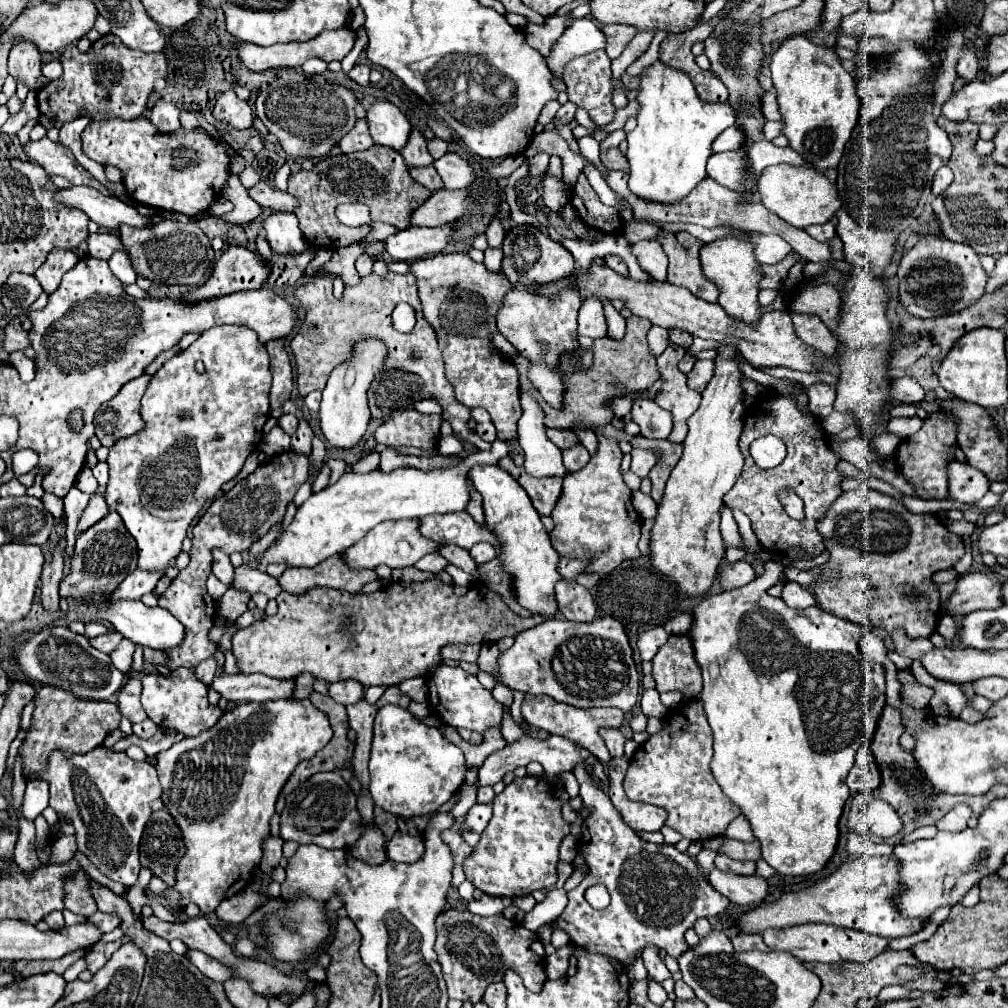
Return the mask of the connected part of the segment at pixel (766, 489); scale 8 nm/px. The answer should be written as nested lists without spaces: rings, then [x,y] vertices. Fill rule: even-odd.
[[[776,390],[768,392],[766,396],[758,398],[746,414],[744,430],[740,436],[740,450],[746,458],[744,470],[732,486],[732,490],[724,496],[724,504],[730,508],[740,508],[750,518],[758,542],[770,552],[782,554],[792,548],[798,548],[806,550],[806,554],[822,554],[824,542],[816,532],[816,522],[824,516],[828,506],[842,494],[840,482],[844,476],[838,472],[840,458],[830,450],[826,434],[818,426],[818,420],[812,416],[812,412],[802,410],[792,398],[792,394],[780,394]],[[764,434],[778,436],[784,444],[788,444],[788,456],[780,466],[772,470],[760,470],[748,452],[750,442]],[[780,488],[792,488],[798,496],[802,496],[806,514],[804,520],[796,522],[784,512],[784,508],[780,508],[780,502],[776,500],[776,492]]]

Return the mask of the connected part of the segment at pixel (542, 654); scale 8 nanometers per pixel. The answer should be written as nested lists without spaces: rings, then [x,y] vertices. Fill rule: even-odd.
[[[606,616],[592,622],[568,622],[554,618],[516,636],[510,650],[500,654],[502,682],[524,694],[546,694],[556,702],[576,708],[614,706],[630,712],[638,700],[640,674],[632,658],[632,648],[624,626]],[[556,654],[556,674],[552,660]]]

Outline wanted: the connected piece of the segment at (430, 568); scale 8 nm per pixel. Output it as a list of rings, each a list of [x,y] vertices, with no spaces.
[[[436,552],[436,554],[428,554],[428,556],[424,556],[424,558],[416,564],[416,568],[418,568],[418,570],[432,572],[432,574],[442,572],[446,566],[448,566],[448,560],[446,560],[446,558],[442,558],[438,552]]]

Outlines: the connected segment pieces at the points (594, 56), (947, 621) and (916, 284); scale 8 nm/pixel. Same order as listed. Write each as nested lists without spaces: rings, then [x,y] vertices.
[[[596,50],[584,56],[578,56],[574,60],[570,60],[564,66],[564,82],[568,86],[568,100],[576,102],[580,108],[586,108],[590,118],[598,124],[604,126],[608,122],[612,122],[616,110],[612,106],[612,86],[610,86],[610,78],[612,78],[612,70],[610,70],[610,58],[606,56],[604,50]]]
[[[946,614],[939,619],[936,630],[938,630],[946,640],[952,640],[952,638],[958,636],[958,630],[956,630],[956,624],[954,624],[952,616],[946,616]]]
[[[924,236],[918,244],[904,254],[898,266],[898,294],[908,314],[928,320],[934,316],[956,314],[968,304],[974,304],[986,286],[986,272],[980,266],[978,254],[966,244],[952,242],[944,236]]]

